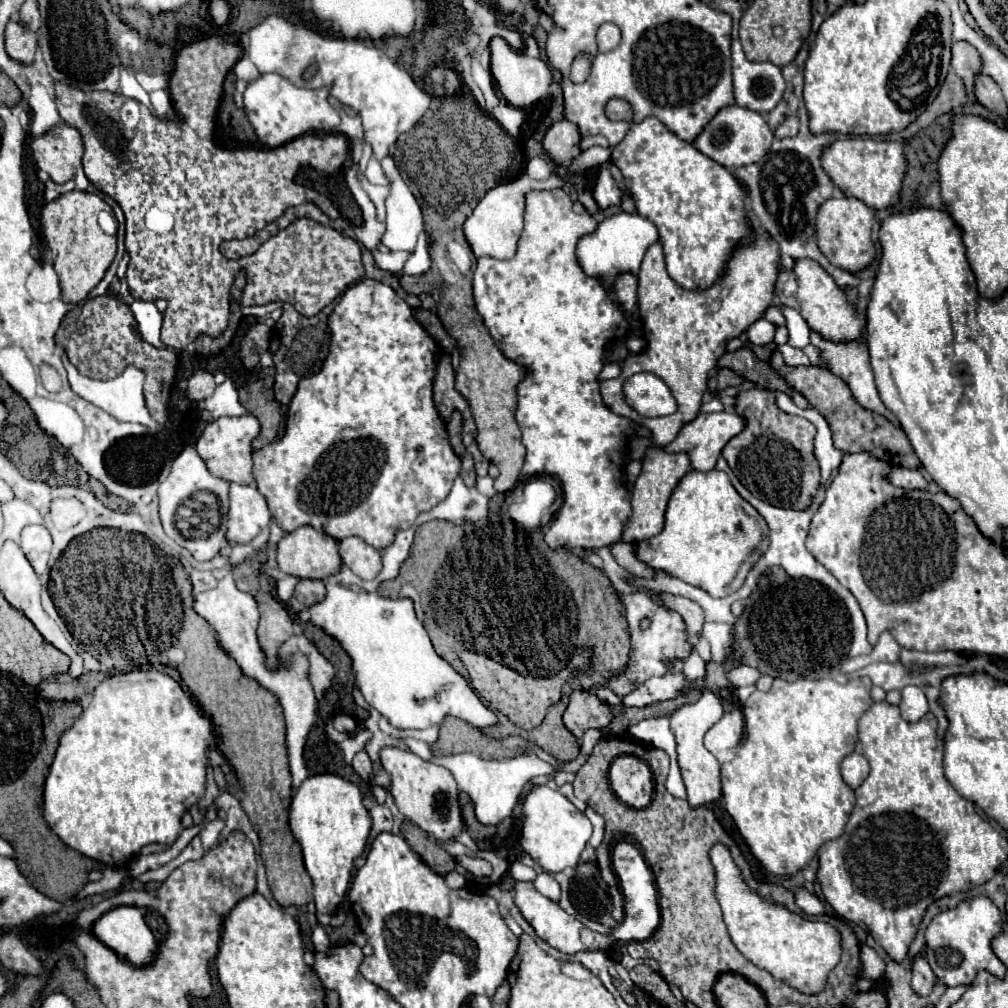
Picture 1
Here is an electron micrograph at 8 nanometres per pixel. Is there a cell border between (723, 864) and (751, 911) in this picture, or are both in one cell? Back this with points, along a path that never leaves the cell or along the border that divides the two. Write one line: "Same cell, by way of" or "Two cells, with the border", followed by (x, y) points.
Same cell, by way of (730, 889)

